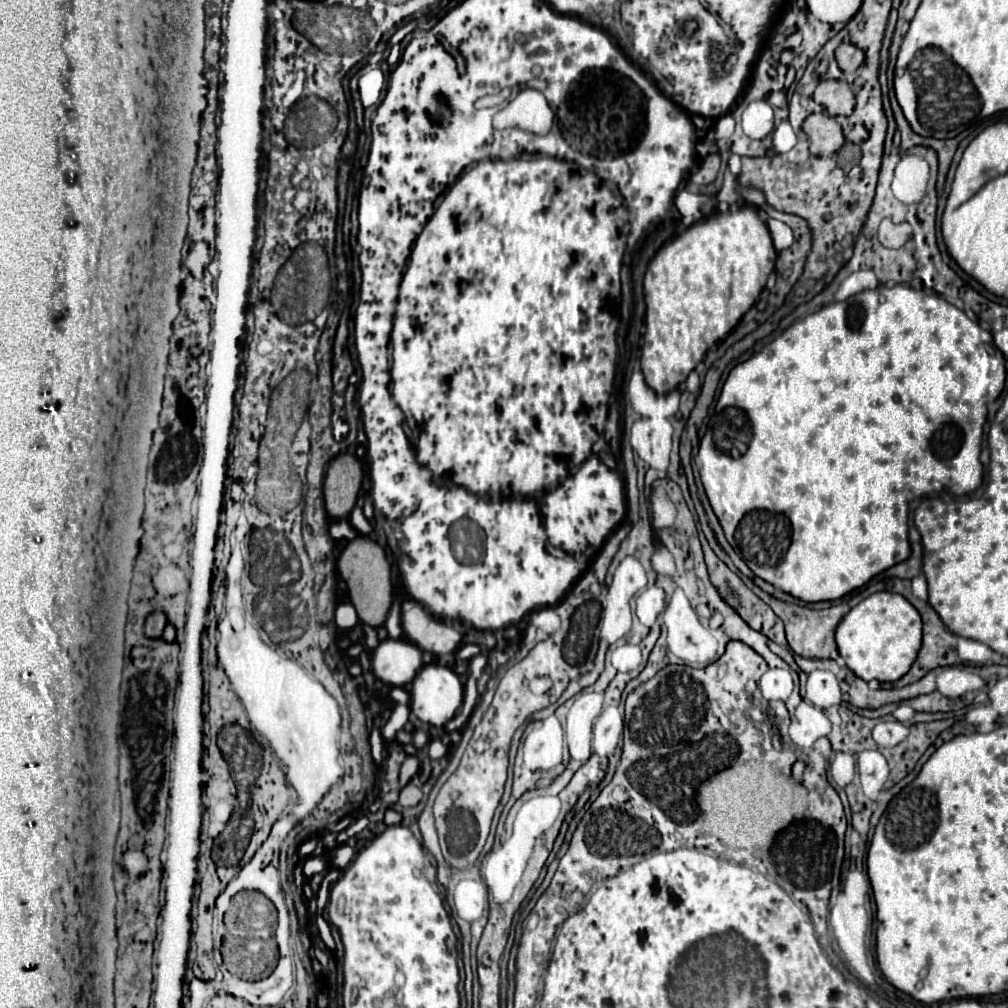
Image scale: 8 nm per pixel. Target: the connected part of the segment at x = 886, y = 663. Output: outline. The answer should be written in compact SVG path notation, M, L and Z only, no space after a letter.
M889 591L873 593L867 599L863 599L843 617L843 621L835 631L839 655L845 659L847 667L863 681L877 679L881 683L893 683L911 669L911 663L915 663L915 655L919 655L921 635L923 635L923 623L919 619L919 611L915 611L915 607L903 595L889 593Z

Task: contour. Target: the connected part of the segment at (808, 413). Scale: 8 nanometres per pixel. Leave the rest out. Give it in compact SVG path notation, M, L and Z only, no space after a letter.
M881 285L873 291L861 291L847 301L831 303L821 311L807 315L807 319L791 325L781 337L771 338L769 335L764 340L763 351L754 353L749 361L731 369L697 453L705 493L727 541L739 551L747 567L757 577L805 603L837 601L849 595L881 571L905 561L911 555L907 521L909 503L913 499L931 491L941 491L949 481L949 493L953 495L970 494L981 485L983 465L979 461L979 453L983 425L989 413L989 403L1001 395L1003 385L1005 359L995 347L993 335L973 323L961 309L941 299L941 295L928 295L923 289L916 290L910 285Z

